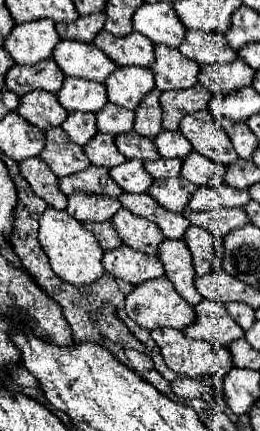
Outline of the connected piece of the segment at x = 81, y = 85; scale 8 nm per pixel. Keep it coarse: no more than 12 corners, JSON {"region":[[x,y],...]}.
{"region":[[66,77],[56,97],[66,111],[96,113],[102,83]]}

